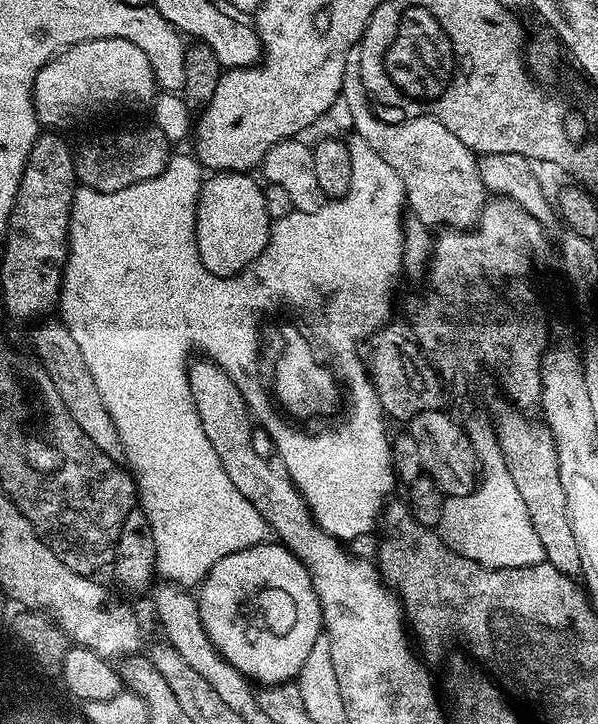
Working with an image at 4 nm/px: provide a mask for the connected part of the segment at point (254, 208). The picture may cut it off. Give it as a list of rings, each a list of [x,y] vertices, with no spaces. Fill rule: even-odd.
[[[212,172],[201,183],[196,199],[194,227],[196,249],[202,266],[210,274],[231,278],[244,271],[264,252],[272,220],[266,210],[261,181],[246,172]]]

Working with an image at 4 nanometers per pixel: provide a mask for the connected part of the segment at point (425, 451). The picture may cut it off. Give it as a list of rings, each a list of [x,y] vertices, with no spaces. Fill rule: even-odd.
[[[441,410],[418,414],[410,422],[410,435],[418,444],[424,472],[432,477],[445,497],[468,496],[478,487],[478,463],[474,446],[468,441],[463,427],[457,422],[455,424],[446,413]]]

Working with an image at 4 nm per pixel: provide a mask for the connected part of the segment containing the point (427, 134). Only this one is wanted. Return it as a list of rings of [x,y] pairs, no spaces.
[[[359,47],[348,48],[340,87],[342,98],[346,106],[350,106],[355,135],[361,136],[378,158],[394,166],[404,187],[407,211],[417,215],[431,230],[475,228],[486,203],[486,189],[480,178],[477,155],[462,146],[462,142],[458,142],[458,138],[454,138],[454,134],[450,134],[450,130],[433,116],[409,116],[400,118],[397,124],[379,120],[372,113],[373,105],[360,77],[360,62]]]

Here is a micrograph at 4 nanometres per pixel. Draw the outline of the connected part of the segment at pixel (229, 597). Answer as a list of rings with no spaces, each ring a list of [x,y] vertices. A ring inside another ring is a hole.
[[[265,542],[243,548],[214,562],[198,584],[200,597],[195,597],[196,614],[217,652],[257,685],[282,684],[299,674],[309,660],[314,642],[321,639],[320,604],[312,590],[312,580],[304,565],[279,542]]]

